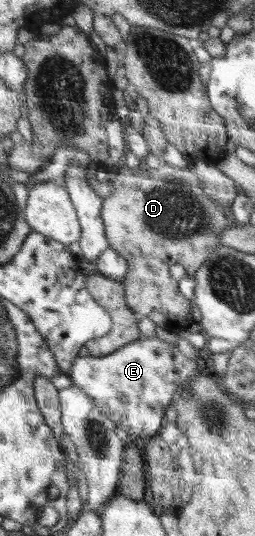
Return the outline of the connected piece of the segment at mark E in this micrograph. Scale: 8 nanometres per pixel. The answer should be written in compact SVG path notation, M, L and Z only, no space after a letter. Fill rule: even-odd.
M156 336L138 338L124 348L102 357L78 356L69 369L68 376L73 384L81 387L92 399L94 405L109 417L120 429L128 433L131 441L137 438L151 438L158 433L158 429L164 423L164 409L168 407L168 399L174 397L176 389L182 383L188 383L186 379L196 375L196 358L184 357L174 344L160 340Z

